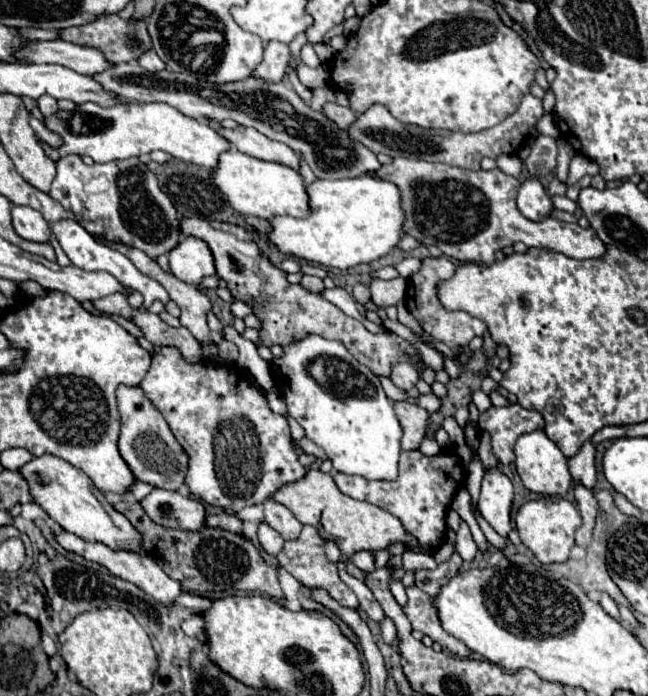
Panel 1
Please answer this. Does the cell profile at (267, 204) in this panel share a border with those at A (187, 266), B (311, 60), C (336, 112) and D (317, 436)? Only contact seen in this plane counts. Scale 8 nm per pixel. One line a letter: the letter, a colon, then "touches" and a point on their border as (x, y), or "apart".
A: apart
B: apart
C: apart
D: apart

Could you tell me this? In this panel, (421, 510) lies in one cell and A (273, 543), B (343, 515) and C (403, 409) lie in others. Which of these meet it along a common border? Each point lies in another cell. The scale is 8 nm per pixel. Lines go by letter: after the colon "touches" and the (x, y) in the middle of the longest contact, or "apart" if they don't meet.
A: apart
B: touches (379, 508)
C: touches (410, 450)

